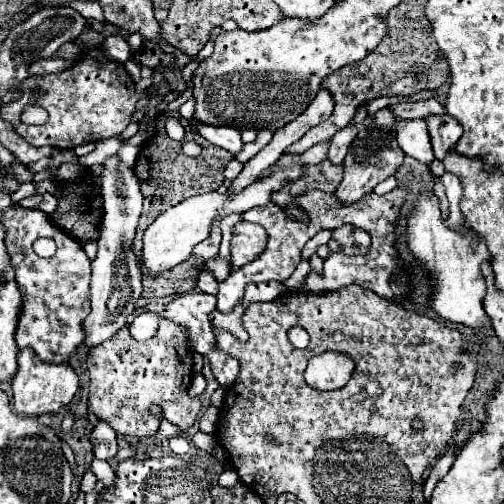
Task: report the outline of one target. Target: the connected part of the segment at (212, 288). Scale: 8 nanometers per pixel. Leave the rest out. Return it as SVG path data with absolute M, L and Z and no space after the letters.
M204 266L198 270L198 278L196 278L196 288L200 288L206 294L218 294L218 282L216 278L210 274L210 270L206 270Z

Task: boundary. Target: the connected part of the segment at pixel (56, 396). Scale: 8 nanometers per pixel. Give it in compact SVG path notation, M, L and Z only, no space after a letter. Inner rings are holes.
M24 348L18 354L18 372L12 378L14 390L14 410L22 416L42 416L56 414L64 406L68 406L78 392L78 376L68 364L46 364L42 362L34 350Z

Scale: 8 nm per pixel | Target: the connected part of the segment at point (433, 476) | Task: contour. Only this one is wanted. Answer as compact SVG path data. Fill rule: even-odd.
M444 454L444 456L438 458L438 462L436 462L436 466L432 468L428 480L424 482L424 498L426 498L426 500L430 498L430 494L432 494L432 490L436 488L436 484L448 474L452 462L454 462L454 454Z

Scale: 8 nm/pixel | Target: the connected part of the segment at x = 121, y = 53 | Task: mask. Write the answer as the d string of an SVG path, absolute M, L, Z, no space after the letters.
M120 34L108 36L104 40L104 44L102 44L102 50L106 52L108 58L112 58L116 62L126 62L130 58L130 46L128 46L128 42Z

